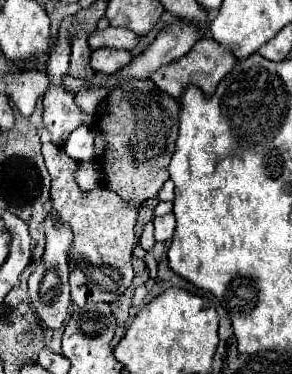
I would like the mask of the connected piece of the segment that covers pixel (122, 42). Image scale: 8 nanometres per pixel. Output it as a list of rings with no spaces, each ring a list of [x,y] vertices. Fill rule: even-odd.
[[[108,27],[104,31],[92,31],[88,45],[90,49],[100,49],[100,47],[114,47],[114,49],[134,49],[140,37],[124,27]]]

